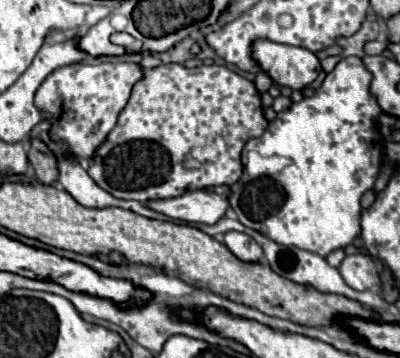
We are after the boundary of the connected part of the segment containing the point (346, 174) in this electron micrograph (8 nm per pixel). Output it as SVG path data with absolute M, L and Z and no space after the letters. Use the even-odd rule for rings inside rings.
M356 56L342 58L334 72L330 72L324 84L318 88L316 96L294 102L288 110L278 112L276 120L268 124L266 132L260 138L252 138L246 142L244 150L268 150L262 154L274 154L272 144L256 144L256 142L276 142L276 154L292 154L292 166L284 168L272 176L250 180L242 176L236 184L230 186L228 202L236 212L238 220L268 236L270 240L296 246L308 252L316 252L320 256L328 256L336 248L346 248L360 234L360 198L366 190L374 186L378 170L382 166L382 146L384 138L376 132L376 118L380 116L380 106L376 98L370 94L372 74L364 68L362 60Z

